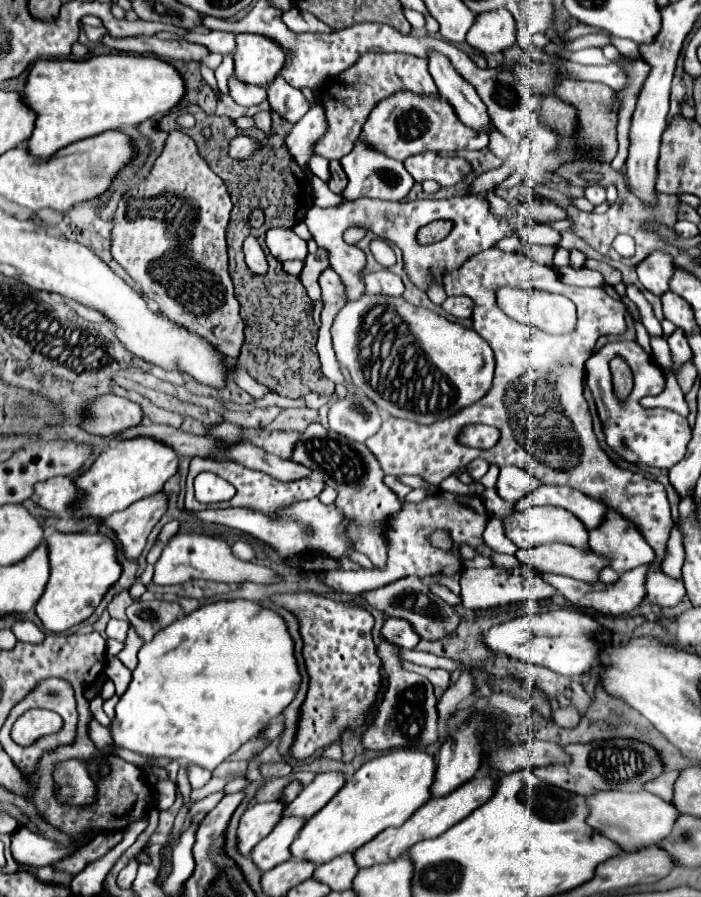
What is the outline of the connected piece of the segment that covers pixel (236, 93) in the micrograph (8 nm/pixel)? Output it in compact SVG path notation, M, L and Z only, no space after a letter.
M234 76L230 78L228 86L230 86L230 96L240 106L258 106L266 100L264 88L248 88L248 84L240 84L240 80L236 80Z

